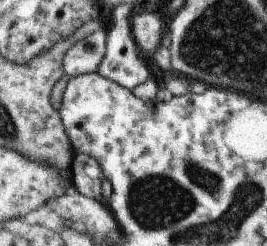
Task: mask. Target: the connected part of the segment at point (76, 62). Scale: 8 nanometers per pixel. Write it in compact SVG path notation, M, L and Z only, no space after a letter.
M107 28L98 29L70 47L62 59L62 69L68 76L96 72L106 52Z

